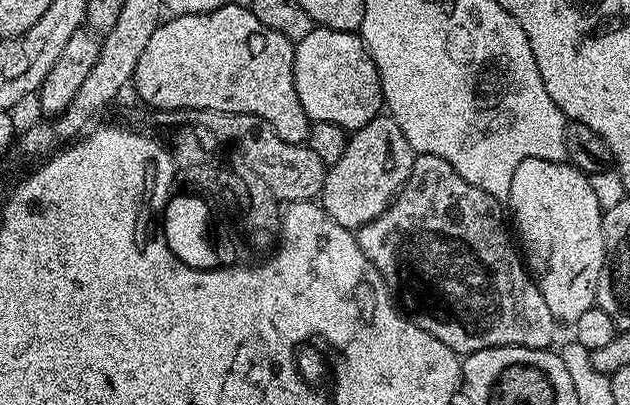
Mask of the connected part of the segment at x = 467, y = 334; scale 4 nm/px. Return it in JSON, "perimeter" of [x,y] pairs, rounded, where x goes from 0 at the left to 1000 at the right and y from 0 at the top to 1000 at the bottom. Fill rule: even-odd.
{"perimeter":[[[687,380],[660,383],[656,420],[646,447],[640,452],[640,467],[632,474],[625,494],[621,496],[621,506],[603,533],[592,538],[592,548],[567,565],[567,590],[579,637],[586,637],[586,647],[592,647],[592,657],[598,657],[598,667],[614,709],[632,733],[637,751],[637,738],[640,738],[641,753],[638,751],[638,758],[648,773],[667,770],[668,778],[679,780],[690,800],[679,798],[676,802],[678,820],[687,825],[687,835],[706,844],[706,854],[713,854],[713,864],[719,864],[725,874],[740,874],[757,864],[776,864],[789,854],[875,859],[879,852],[884,795],[878,785],[878,775],[871,775],[871,756],[865,756],[865,736],[859,736],[854,699],[844,689],[833,659],[832,635],[808,570],[800,506],[776,479],[770,479],[770,469],[757,469],[757,459],[751,459],[751,449],[738,449],[738,440],[732,440],[732,430],[725,430],[725,420],[719,420],[719,410],[713,410],[713,400],[706,400],[706,390],[694,390]]]}

